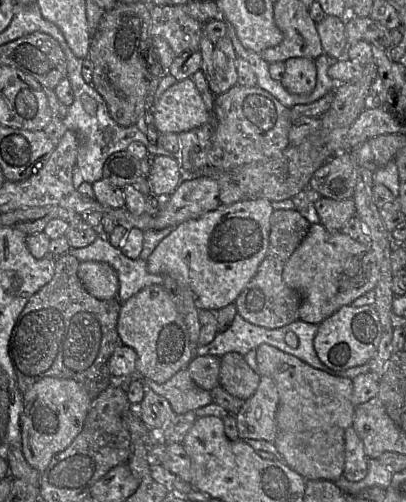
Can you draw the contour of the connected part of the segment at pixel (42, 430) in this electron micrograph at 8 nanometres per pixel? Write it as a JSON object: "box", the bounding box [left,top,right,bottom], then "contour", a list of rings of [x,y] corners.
{"box":[21,377,93,472],"contour":[[[45,377],[23,394],[21,451],[27,463],[43,472],[51,459],[65,450],[81,432],[93,398],[75,380]]]}

